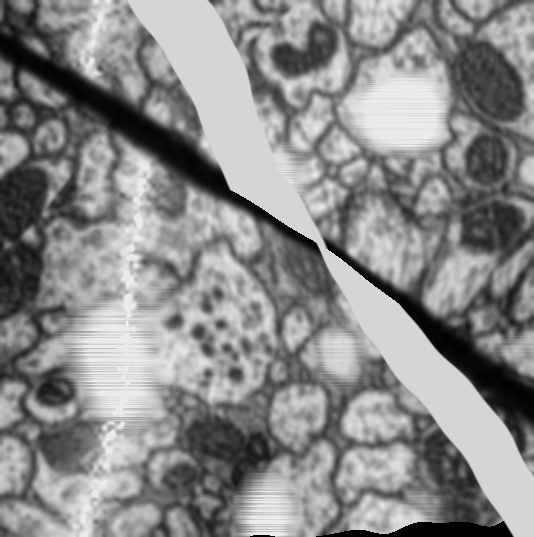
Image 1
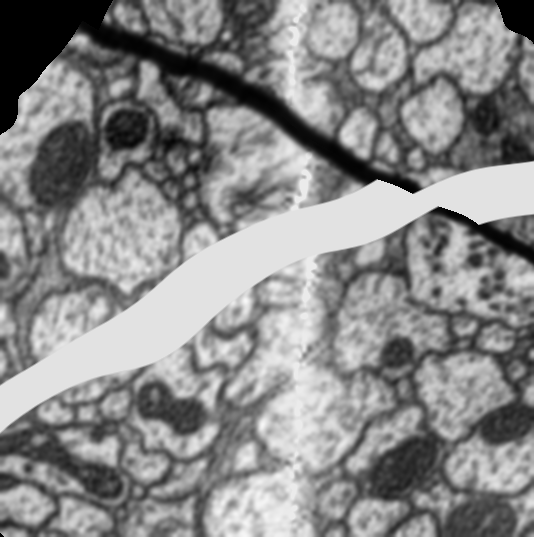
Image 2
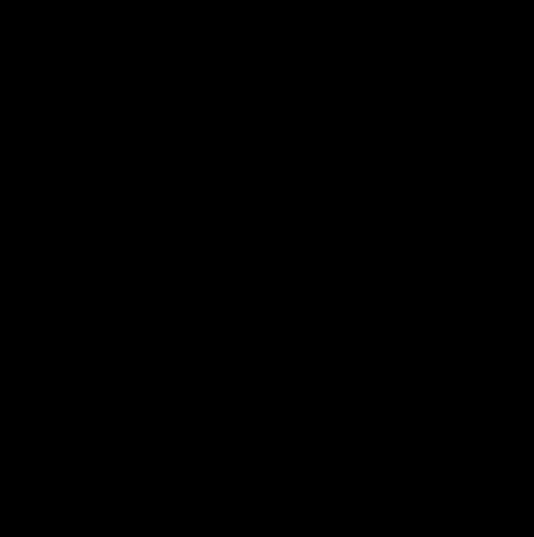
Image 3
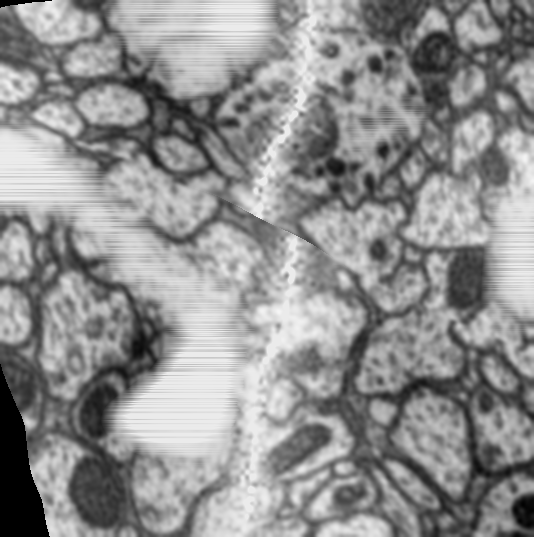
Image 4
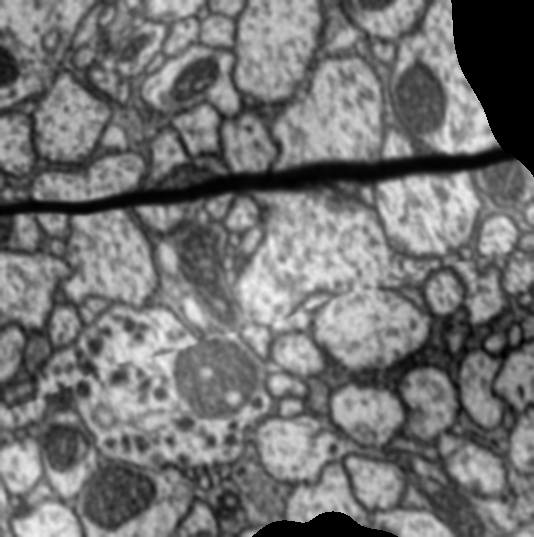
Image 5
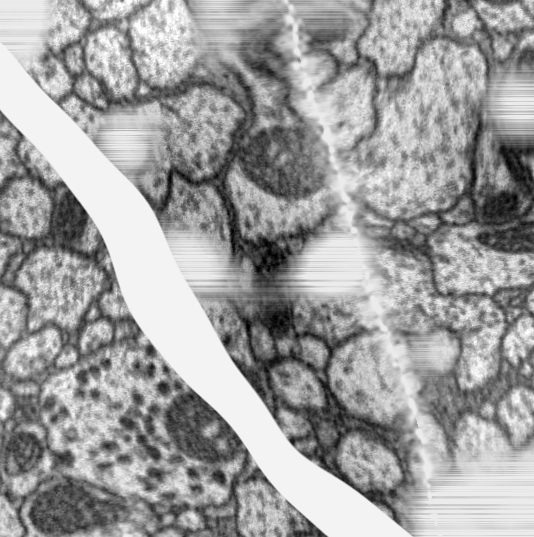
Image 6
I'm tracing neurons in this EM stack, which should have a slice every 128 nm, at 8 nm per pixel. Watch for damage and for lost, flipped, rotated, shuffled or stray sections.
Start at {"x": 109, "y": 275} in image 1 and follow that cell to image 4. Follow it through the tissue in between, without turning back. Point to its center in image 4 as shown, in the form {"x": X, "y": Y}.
{"x": 444, "y": 214}

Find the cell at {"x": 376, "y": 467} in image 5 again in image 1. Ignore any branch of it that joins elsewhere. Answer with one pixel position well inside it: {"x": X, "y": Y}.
{"x": 388, "y": 465}

